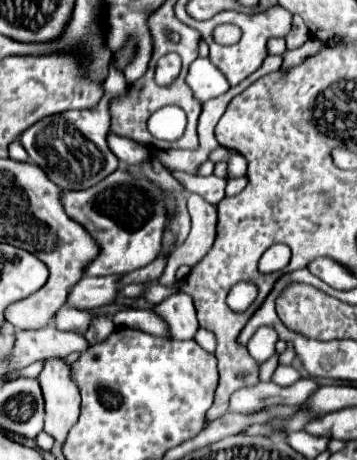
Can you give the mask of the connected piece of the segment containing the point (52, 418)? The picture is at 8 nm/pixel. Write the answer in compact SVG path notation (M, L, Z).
M60 357L46 359L38 381L46 401L44 431L58 443L64 443L70 427L80 415L80 389L72 381L70 365Z

